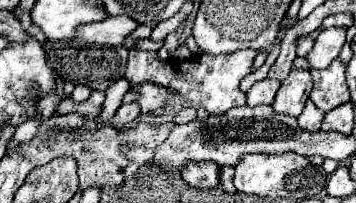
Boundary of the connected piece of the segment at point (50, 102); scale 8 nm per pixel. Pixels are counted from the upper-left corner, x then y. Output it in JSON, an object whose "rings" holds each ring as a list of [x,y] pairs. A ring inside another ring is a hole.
{"rings":[[[58,77],[58,87],[56,87],[56,93],[48,94],[39,102],[38,110],[42,114],[43,118],[50,118],[52,115],[54,115],[58,105],[60,104],[60,101],[64,99],[62,85],[64,85],[64,81]]]}

